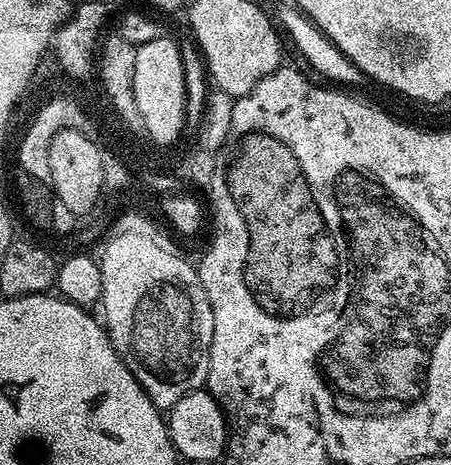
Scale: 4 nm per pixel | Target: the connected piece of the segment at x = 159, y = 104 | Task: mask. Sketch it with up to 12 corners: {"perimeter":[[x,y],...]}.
{"perimeter":[[168,37],[140,44],[132,89],[154,139],[183,138],[186,67]]}

